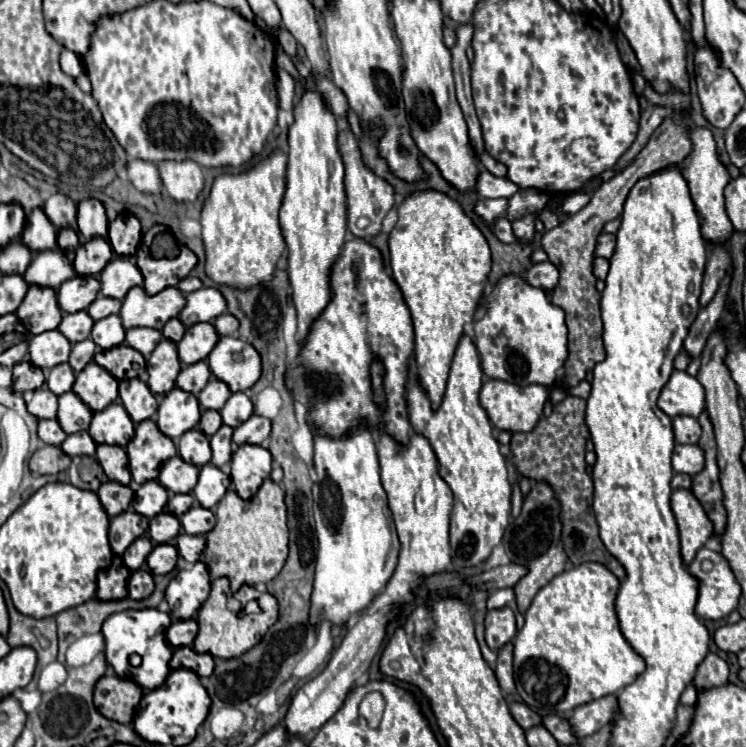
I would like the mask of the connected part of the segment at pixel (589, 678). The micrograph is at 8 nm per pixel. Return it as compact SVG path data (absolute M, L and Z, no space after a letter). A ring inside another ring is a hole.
M584 562L578 568L570 568L554 576L534 596L530 610L524 614L526 624L514 640L514 680L520 698L534 712L540 712L540 716L546 716L548 712L566 714L580 704L616 694L644 672L644 660L632 650L618 626L614 610L618 586L618 578L606 566L598 562Z

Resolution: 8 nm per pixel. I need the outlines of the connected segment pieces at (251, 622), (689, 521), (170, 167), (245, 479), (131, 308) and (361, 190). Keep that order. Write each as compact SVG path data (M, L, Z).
M219 578L214 580L212 592L196 616L196 622L198 622L198 634L194 640L196 652L208 652L212 656L226 658L226 660L236 658L236 656L244 654L246 650L250 650L252 646L256 646L260 642L260 638L266 634L266 630L278 620L278 602L268 592L258 592L250 586L242 586L235 593L235 598L242 606L245 606L250 600L256 600L260 606L260 612L258 614L244 614L244 616L236 616L234 612L230 612L226 608L226 594L219 592Z
M684 488L672 492L672 512L676 516L678 530L680 530L682 560L688 566L694 560L696 552L714 534L714 528L700 502L692 496L692 492Z
M162 160L158 164L158 174L164 190L176 200L196 200L204 188L202 168L194 160Z
M242 444L232 456L230 478L240 498L248 500L256 494L260 484L270 476L272 456L266 448L256 444Z
M136 286L124 296L120 318L124 328L148 326L162 330L170 318L176 318L184 308L186 298L178 288L164 288L156 296L148 296L142 286Z
M350 128L338 134L338 142L340 142L342 160L344 160L344 166L346 166L344 184L346 184L346 206L348 206L348 230L354 236L358 236L358 238L374 236L374 234L378 234L382 230L382 218L386 216L386 212L394 204L392 186L386 180L382 180L376 174L372 174L364 166L360 150L358 150L358 144L356 144L356 138L350 132Z

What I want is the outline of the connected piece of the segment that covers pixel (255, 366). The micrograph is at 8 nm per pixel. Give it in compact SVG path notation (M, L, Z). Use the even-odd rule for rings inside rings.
M222 336L218 340L208 356L208 366L218 380L230 386L230 392L252 388L262 374L262 362L256 348L234 336Z

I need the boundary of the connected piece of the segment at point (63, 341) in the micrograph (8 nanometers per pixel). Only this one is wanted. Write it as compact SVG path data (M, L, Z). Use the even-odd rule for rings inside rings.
M48 330L30 340L30 360L38 368L54 368L68 360L70 342L60 330Z

